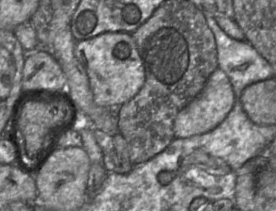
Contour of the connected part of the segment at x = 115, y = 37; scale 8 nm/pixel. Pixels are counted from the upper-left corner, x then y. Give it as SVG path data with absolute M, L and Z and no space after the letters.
M105 32L76 42L74 55L88 75L94 102L105 108L119 107L132 99L145 82L145 68L132 34Z

